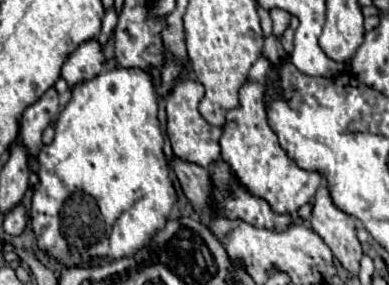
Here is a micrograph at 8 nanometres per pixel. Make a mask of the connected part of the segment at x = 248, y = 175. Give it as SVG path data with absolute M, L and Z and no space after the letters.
M245 83L239 91L239 107L227 113L227 123L223 125L221 135L221 159L231 167L239 183L259 199L265 199L269 207L279 215L295 215L305 203L309 203L321 185L323 177L315 171L299 169L283 151L277 141L277 135L267 123L263 95L267 83Z

